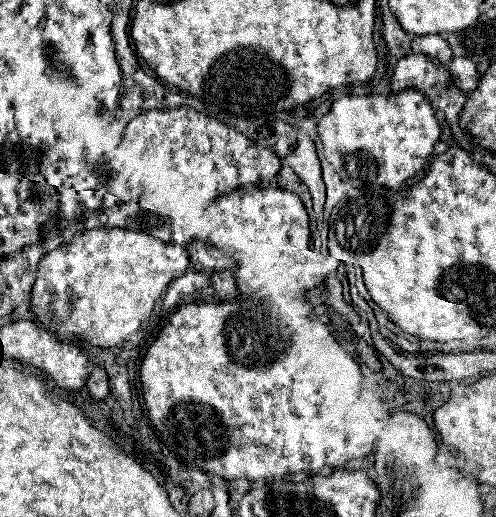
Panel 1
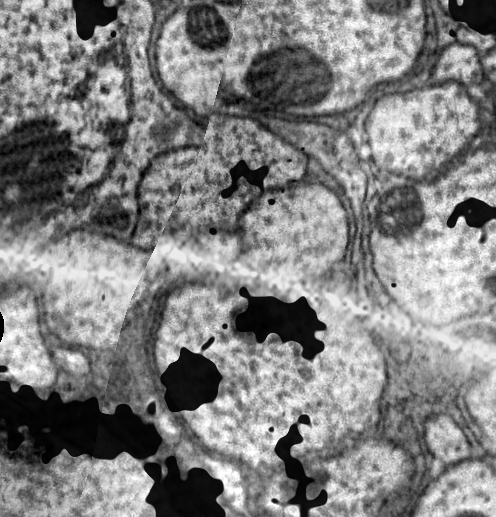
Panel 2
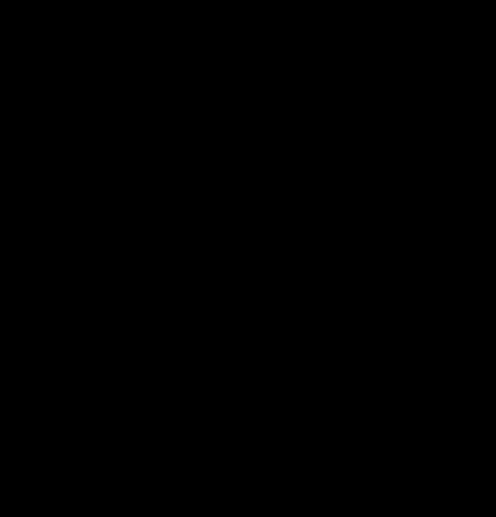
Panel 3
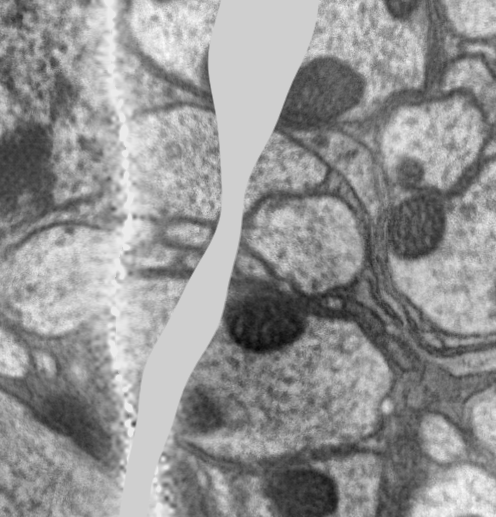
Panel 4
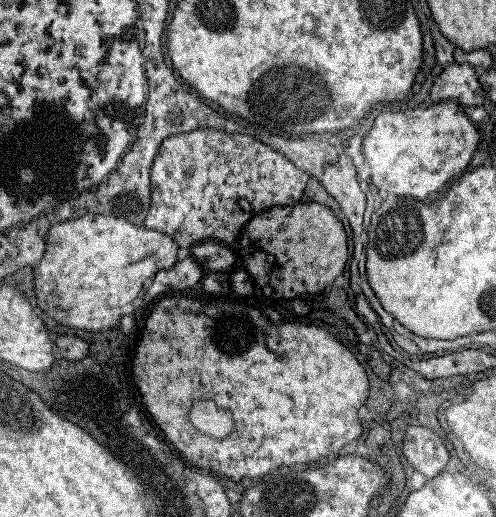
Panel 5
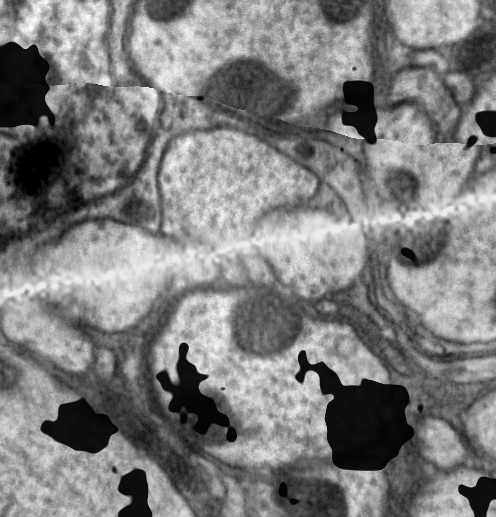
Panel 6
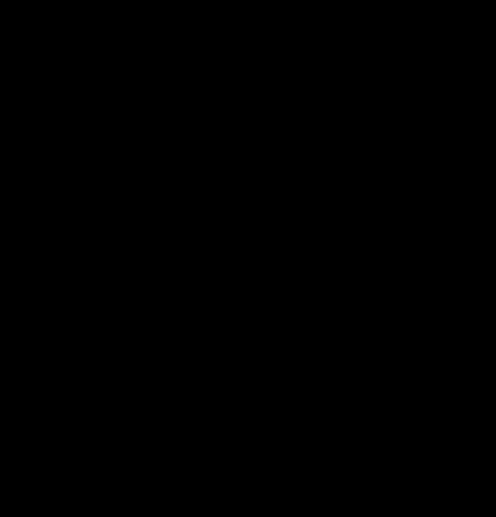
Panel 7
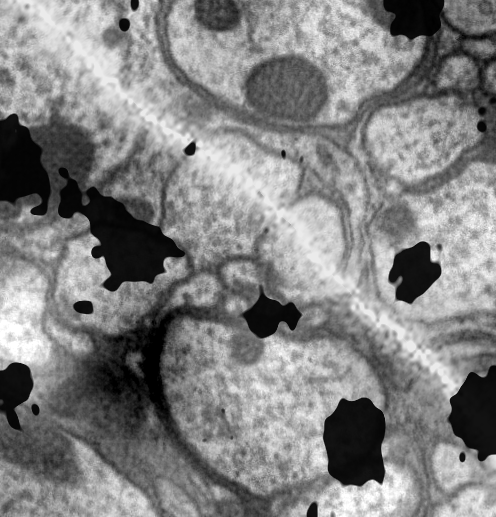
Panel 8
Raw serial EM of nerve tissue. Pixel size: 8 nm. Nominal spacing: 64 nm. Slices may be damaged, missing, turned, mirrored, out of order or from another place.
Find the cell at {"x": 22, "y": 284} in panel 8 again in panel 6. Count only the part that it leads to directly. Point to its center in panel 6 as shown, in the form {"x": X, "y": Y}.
{"x": 29, "y": 325}

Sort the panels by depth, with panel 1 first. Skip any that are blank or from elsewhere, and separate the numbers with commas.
1, 6, 4, 5, 2, 8

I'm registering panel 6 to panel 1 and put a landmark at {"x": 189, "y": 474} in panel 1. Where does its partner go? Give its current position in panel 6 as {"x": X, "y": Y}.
{"x": 195, "y": 460}

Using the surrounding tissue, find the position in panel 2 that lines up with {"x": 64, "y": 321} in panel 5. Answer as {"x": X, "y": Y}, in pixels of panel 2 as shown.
{"x": 66, "y": 340}

